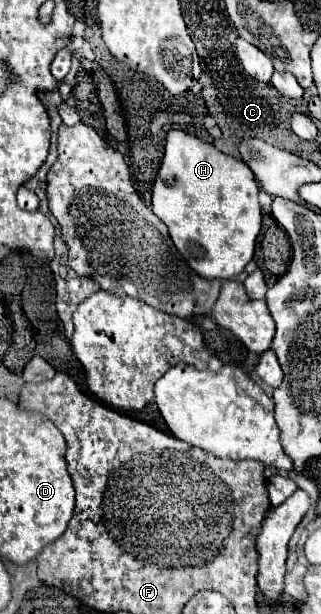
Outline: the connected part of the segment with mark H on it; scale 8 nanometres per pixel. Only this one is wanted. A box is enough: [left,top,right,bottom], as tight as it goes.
[152,129,262,279]

